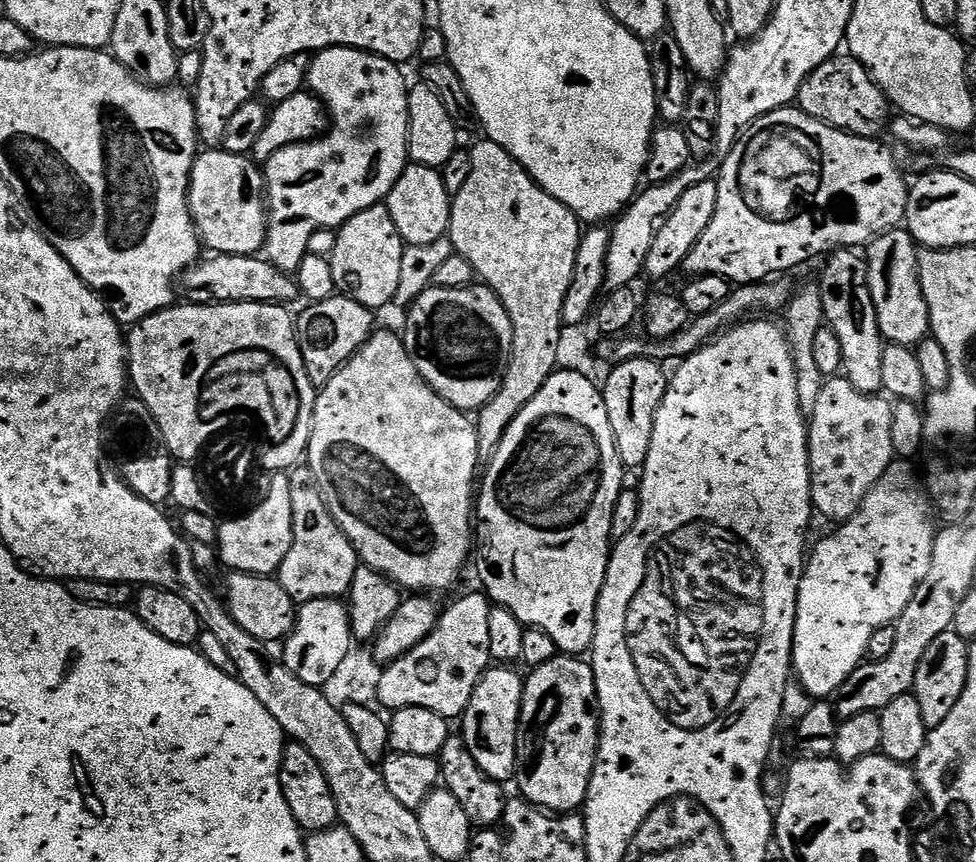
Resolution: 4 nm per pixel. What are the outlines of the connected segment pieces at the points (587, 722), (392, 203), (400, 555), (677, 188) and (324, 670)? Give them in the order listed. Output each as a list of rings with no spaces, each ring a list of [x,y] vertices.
[[[558,654],[550,662],[542,666],[531,669],[527,673],[524,681],[524,693],[520,703],[520,725],[518,726],[518,746],[516,747],[516,774],[514,784],[520,787],[519,795],[523,799],[529,800],[541,810],[547,810],[552,814],[572,814],[583,805],[588,796],[588,787],[592,771],[596,765],[596,751],[600,749],[600,718],[598,715],[598,701],[596,698],[596,679],[591,663],[580,656],[570,656],[567,654]]]
[[[425,164],[405,168],[392,187],[386,207],[390,210],[390,218],[394,218],[394,226],[398,226],[398,234],[402,234],[405,245],[424,246],[438,242],[438,238],[448,234],[452,196],[446,190],[443,175],[435,168]]]
[[[373,331],[368,340],[348,360],[348,363],[336,371],[323,388],[316,393],[316,405],[312,415],[312,433],[306,453],[306,466],[314,474],[316,484],[323,494],[326,506],[346,534],[354,547],[356,555],[367,567],[387,576],[393,584],[401,589],[411,590],[416,594],[437,594],[448,588],[460,576],[464,563],[468,560],[468,551],[472,548],[472,520],[474,524],[474,485],[478,480],[478,469],[482,457],[478,450],[478,434],[475,423],[453,404],[446,403],[439,392],[433,390],[422,378],[418,366],[414,366],[412,356],[408,353],[403,339],[392,332]]]
[[[704,158],[699,162],[689,164],[666,182],[648,184],[643,190],[637,191],[631,204],[615,217],[610,228],[610,246],[606,250],[606,268],[604,270],[605,293],[629,287],[633,283],[631,280],[644,272],[646,257],[650,254],[650,246],[654,244],[660,221],[672,213],[672,208],[678,202],[678,198],[682,198],[682,194],[686,194],[686,190],[690,186],[698,186],[698,182],[713,179],[717,172],[717,161],[712,161],[712,158]]]
[[[336,598],[326,600],[305,600],[296,613],[296,625],[292,633],[283,641],[282,662],[306,686],[323,689],[324,684],[333,678],[338,666],[354,648],[352,623],[348,617],[347,603]]]

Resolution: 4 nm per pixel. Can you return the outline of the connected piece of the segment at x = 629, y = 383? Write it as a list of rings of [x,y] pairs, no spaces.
[[[651,358],[627,360],[613,367],[608,381],[602,384],[606,414],[610,414],[610,430],[614,430],[614,442],[625,469],[643,469],[646,454],[650,454],[650,438],[654,432],[654,418],[668,388],[669,377],[659,363]]]

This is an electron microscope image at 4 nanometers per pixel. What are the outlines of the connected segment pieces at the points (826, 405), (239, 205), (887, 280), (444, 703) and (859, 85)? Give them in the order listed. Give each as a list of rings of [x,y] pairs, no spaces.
[[[843,374],[825,379],[808,420],[812,506],[819,515],[843,522],[860,512],[870,490],[894,462],[890,442],[893,407],[887,395],[858,390]]]
[[[223,150],[201,151],[190,174],[188,205],[192,221],[196,224],[196,233],[200,235],[200,243],[209,253],[221,256],[255,256],[263,249],[264,239],[268,236],[268,205],[266,181],[257,161]]]
[[[903,227],[883,232],[866,248],[868,285],[878,314],[878,326],[885,341],[915,346],[929,339],[932,323],[920,285],[918,245]]]
[[[483,591],[468,592],[439,613],[434,630],[402,658],[387,665],[378,683],[381,709],[395,710],[422,706],[452,722],[463,717],[470,698],[493,663],[490,654],[490,614],[493,605]]]
[[[851,54],[831,56],[818,66],[818,70],[811,72],[800,87],[798,107],[810,118],[855,136],[879,137],[879,132],[883,128],[885,131],[890,124],[888,97],[876,85],[868,69],[863,68]]]

